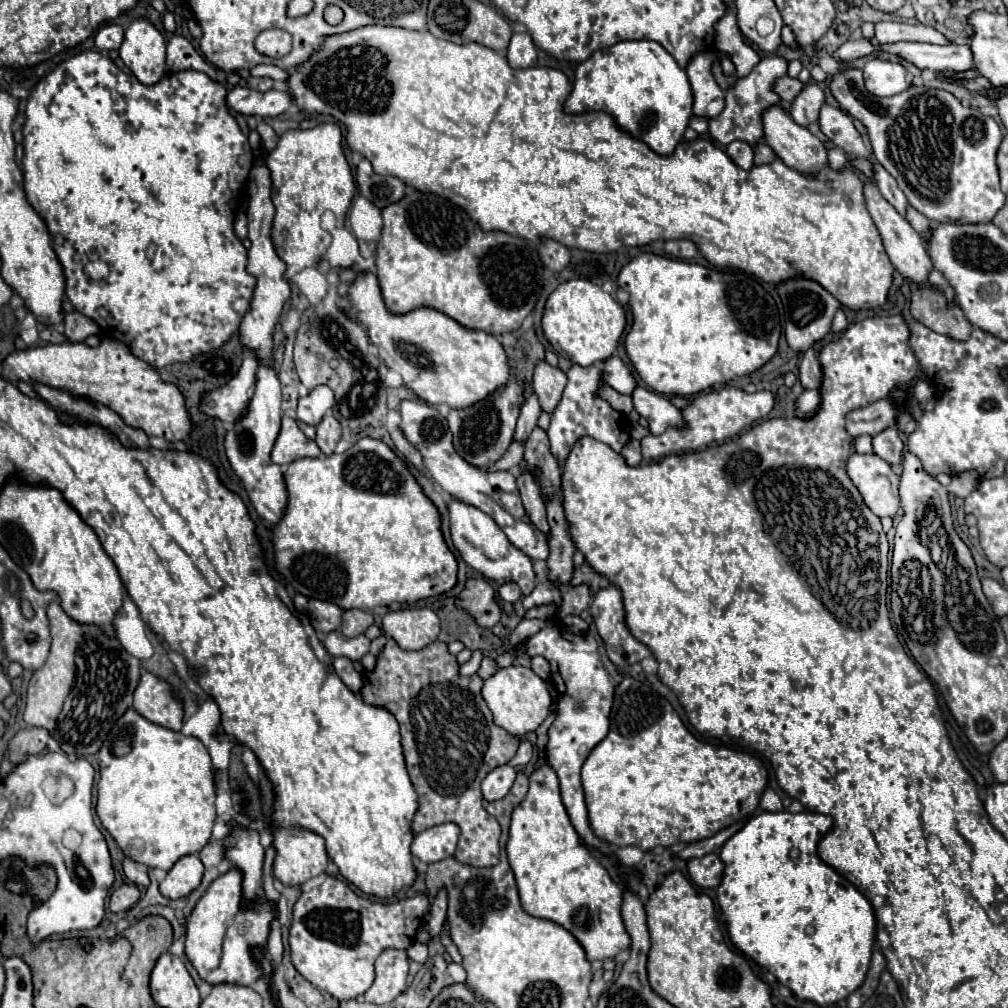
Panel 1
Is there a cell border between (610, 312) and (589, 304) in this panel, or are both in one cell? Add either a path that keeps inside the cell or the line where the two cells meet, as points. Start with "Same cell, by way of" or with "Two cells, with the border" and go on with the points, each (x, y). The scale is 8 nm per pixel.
Same cell, by way of (594, 317)

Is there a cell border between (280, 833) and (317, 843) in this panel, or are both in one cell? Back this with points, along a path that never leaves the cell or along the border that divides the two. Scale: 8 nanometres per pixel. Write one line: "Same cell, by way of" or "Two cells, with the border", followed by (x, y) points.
Same cell, by way of (306, 835)

